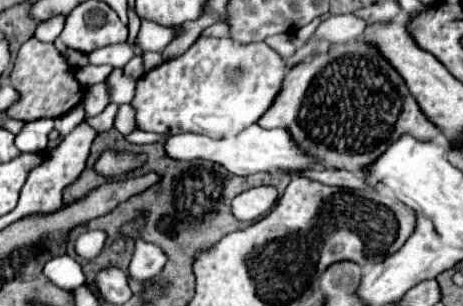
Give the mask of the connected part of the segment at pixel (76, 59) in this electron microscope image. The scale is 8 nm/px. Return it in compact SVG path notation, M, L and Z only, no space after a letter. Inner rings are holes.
M59 38L54 41L54 44L61 54L66 58L69 66L82 68L89 63L88 55L70 49L64 45Z

